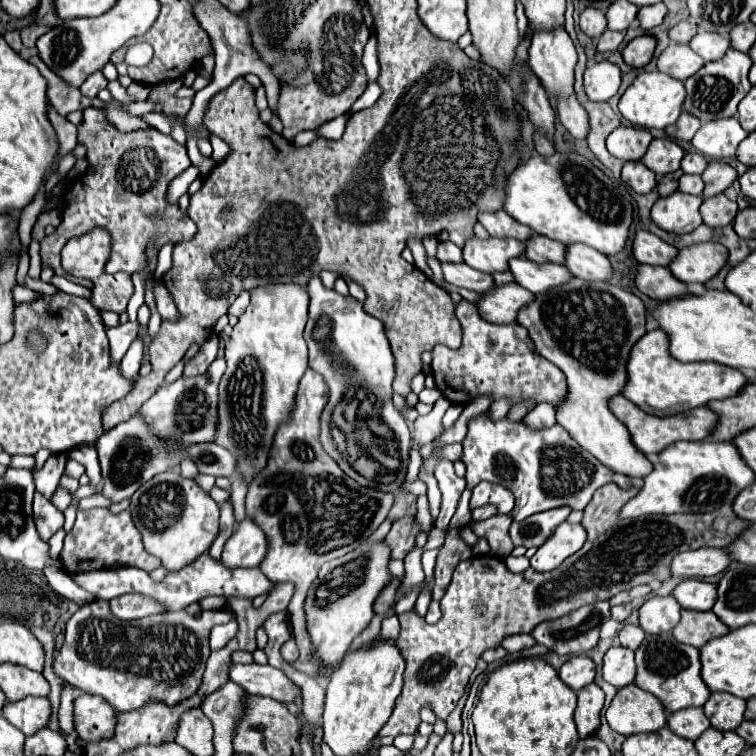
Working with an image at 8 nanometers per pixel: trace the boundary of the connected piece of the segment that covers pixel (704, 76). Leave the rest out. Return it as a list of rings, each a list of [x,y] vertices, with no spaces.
[[[729,48],[727,54],[717,60],[717,62],[707,62],[701,70],[697,70],[687,82],[687,98],[683,108],[697,116],[701,122],[709,120],[719,120],[719,118],[729,118],[737,114],[737,104],[741,98],[751,90],[751,84],[747,80],[747,72],[751,68],[751,58],[745,52],[739,52],[735,48]]]

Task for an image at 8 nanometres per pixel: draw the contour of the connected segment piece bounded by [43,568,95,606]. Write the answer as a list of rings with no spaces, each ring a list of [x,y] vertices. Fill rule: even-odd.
[[[43,568],[43,574],[45,574],[47,582],[51,584],[51,588],[53,588],[57,594],[61,594],[61,596],[77,602],[79,606],[85,606],[85,604],[89,604],[89,602],[95,600],[95,596],[89,594],[87,590],[83,590],[77,582],[73,582],[73,578],[67,576],[67,572],[61,572],[59,568],[57,568],[57,570],[47,570],[47,568]]]

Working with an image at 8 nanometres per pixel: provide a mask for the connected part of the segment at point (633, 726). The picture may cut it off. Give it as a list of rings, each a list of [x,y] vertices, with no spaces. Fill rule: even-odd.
[[[635,684],[617,690],[605,718],[609,726],[623,736],[655,732],[667,724],[663,704],[651,692],[645,692]]]

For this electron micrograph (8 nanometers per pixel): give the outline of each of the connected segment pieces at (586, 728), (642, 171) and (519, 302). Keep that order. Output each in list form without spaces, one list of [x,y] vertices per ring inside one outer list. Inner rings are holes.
[[[589,684],[577,692],[575,724],[581,738],[593,736],[599,730],[599,716],[605,702],[605,692],[597,684]]]
[[[625,162],[621,180],[625,184],[629,184],[637,194],[649,194],[657,184],[655,172],[645,168],[645,164],[641,164],[641,162]]]
[[[509,282],[483,292],[481,300],[477,300],[477,310],[489,322],[509,324],[515,322],[519,308],[523,308],[523,304],[529,304],[529,300],[533,300],[533,294],[529,290],[521,288],[515,282]]]

